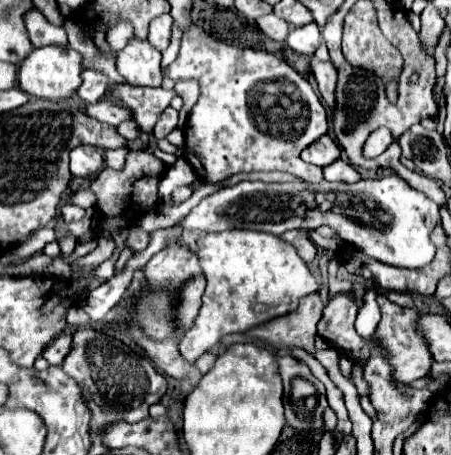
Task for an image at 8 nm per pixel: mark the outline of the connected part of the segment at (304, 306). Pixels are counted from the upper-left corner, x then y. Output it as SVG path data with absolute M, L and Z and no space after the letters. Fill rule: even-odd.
M309 293L301 297L299 307L283 317L271 319L251 331L247 335L259 337L265 343L273 345L283 353L291 347L301 347L313 355L313 337L317 335L317 323L323 315L325 303L321 301L319 293Z

